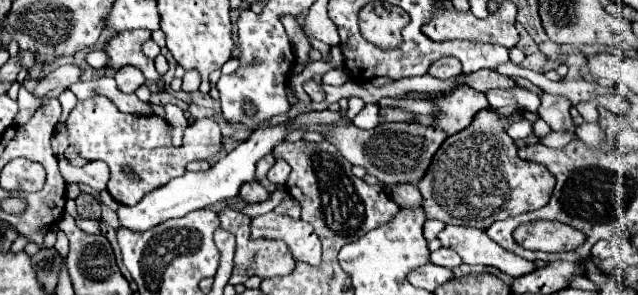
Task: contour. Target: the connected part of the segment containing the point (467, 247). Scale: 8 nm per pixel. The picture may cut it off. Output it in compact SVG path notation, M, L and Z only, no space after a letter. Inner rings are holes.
M446 226L438 234L438 240L442 242L442 246L456 250L466 264L494 266L512 278L524 276L526 272L532 272L536 268L534 262L528 262L512 252L506 252L500 244L490 240L484 230L478 228Z

